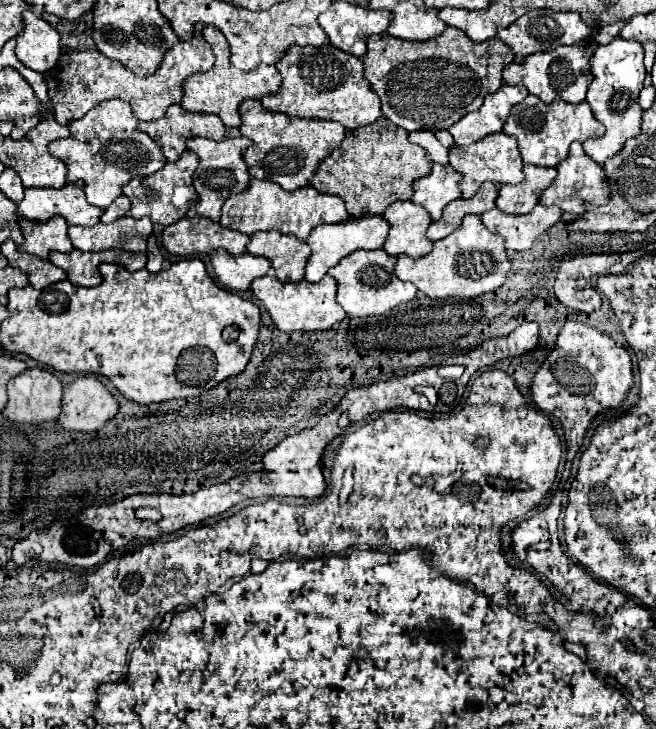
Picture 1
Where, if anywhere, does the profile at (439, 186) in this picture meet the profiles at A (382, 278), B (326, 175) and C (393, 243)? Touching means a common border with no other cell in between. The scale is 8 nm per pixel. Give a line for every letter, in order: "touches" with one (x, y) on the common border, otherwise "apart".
A: apart
B: touches (417, 179)
C: touches (422, 207)

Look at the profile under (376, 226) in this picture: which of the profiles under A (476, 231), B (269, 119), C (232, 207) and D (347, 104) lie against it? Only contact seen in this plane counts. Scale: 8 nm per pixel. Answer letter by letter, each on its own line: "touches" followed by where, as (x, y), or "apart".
A: apart
B: apart
C: touches (326, 223)
D: apart

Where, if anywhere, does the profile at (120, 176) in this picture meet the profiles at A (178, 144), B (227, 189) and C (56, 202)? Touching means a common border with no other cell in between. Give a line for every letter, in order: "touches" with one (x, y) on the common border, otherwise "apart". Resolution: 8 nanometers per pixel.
A: touches (152, 139)
B: apart
C: touches (85, 193)

